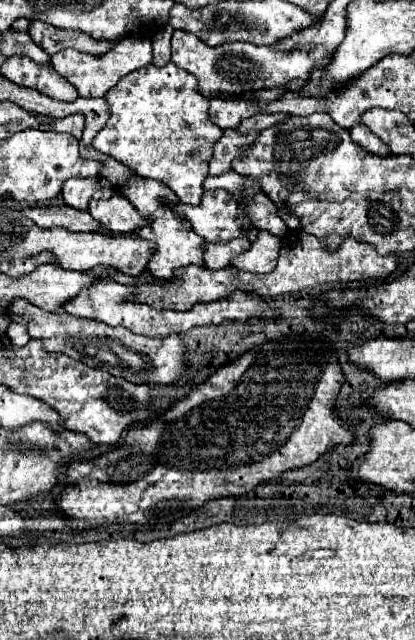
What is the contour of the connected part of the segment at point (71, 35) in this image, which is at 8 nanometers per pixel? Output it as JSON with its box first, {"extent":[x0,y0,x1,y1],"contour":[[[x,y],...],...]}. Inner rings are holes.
{"extent":[28,21,112,55],"contour":[[[40,21],[30,23],[28,35],[50,55],[54,55],[56,51],[66,49],[66,47],[86,51],[92,55],[102,55],[112,47],[110,41],[96,41],[90,35],[84,35],[80,31],[64,31],[64,29],[56,29],[56,27],[52,27],[48,23],[40,23]]]}

